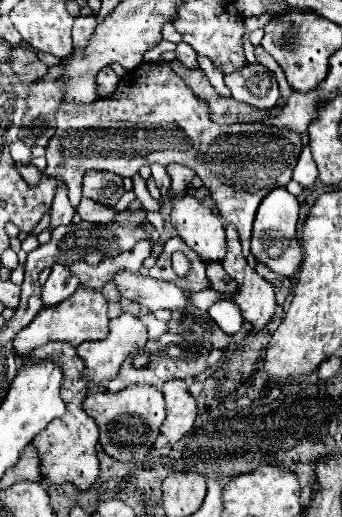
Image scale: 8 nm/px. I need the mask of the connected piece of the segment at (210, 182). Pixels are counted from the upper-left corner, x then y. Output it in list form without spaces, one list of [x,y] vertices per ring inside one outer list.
[[[143,62],[139,68],[121,78],[113,96],[99,98],[91,104],[65,102],[59,108],[57,128],[47,144],[47,170],[51,176],[57,176],[67,184],[71,206],[77,208],[81,176],[73,178],[73,158],[109,158],[109,170],[123,178],[133,178],[141,166],[151,164],[185,164],[187,168],[195,168],[195,174],[203,180],[205,188],[211,190],[211,198],[217,204],[223,220],[227,224],[235,224],[243,244],[243,256],[249,256],[251,228],[257,206],[273,188],[287,186],[291,182],[291,172],[303,146],[303,134],[289,132],[287,128],[271,128],[263,122],[231,126],[215,124],[209,120],[209,104],[193,94],[193,90],[171,70],[169,62]]]

